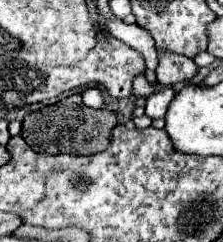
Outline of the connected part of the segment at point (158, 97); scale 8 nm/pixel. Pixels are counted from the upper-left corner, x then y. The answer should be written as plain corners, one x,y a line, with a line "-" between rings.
164,87
164,89
158,91
156,95
148,97
148,99
146,99
146,113
148,113
152,119
164,117
166,111
168,111
168,105
170,105
170,101
172,101
174,95
178,95
176,89
172,89
172,87

